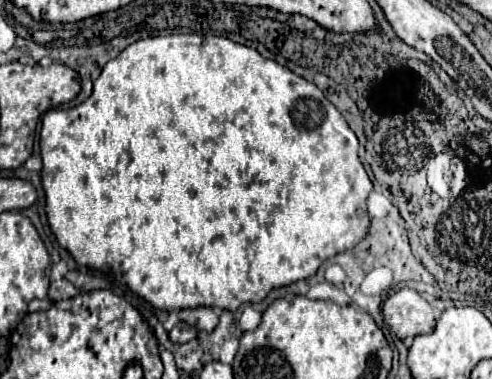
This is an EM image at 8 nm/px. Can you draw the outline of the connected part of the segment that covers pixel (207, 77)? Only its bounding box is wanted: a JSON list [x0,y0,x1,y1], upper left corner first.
[39,33,373,311]

